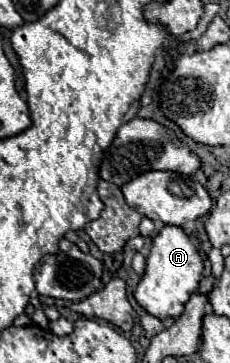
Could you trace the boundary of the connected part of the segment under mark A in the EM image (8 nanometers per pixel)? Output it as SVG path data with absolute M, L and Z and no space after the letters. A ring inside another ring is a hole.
M163 225L163 229L153 237L145 273L135 289L135 299L143 309L147 309L151 315L159 319L179 317L189 297L197 291L201 275L203 275L203 257L195 237L185 233L183 227Z

